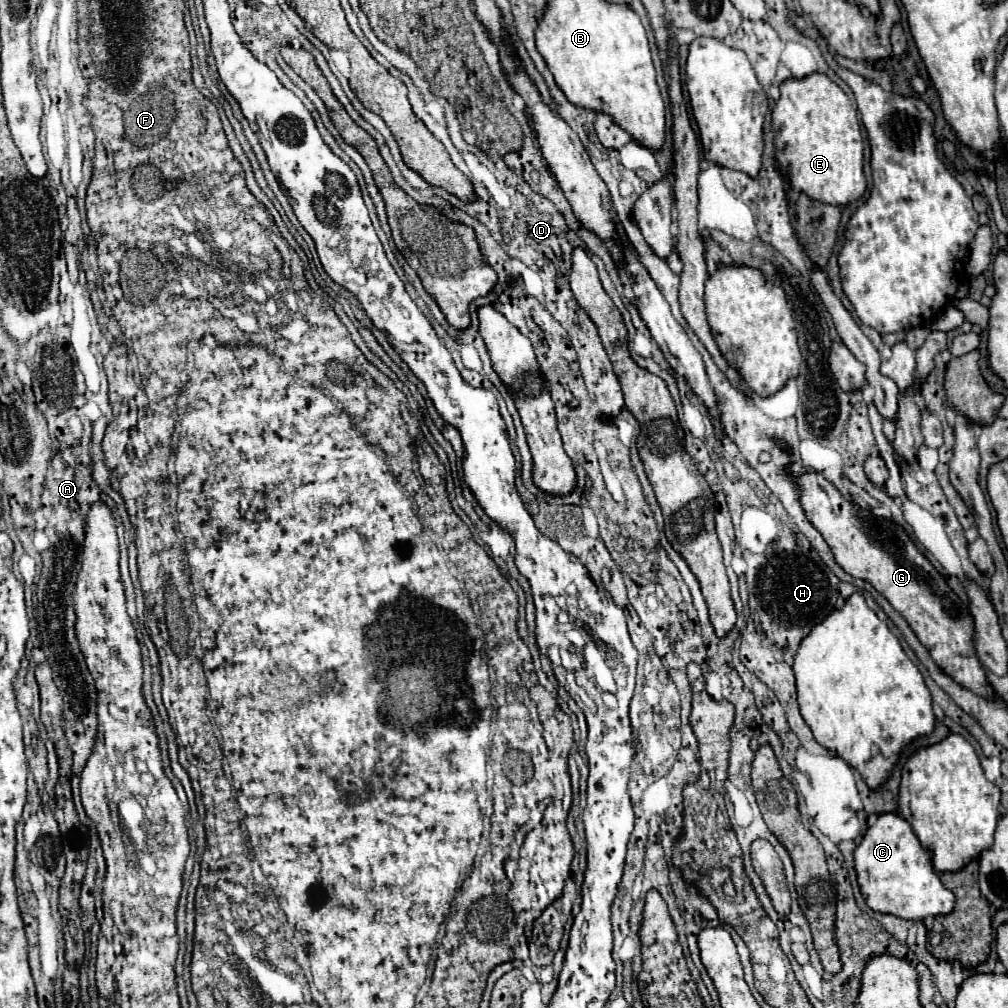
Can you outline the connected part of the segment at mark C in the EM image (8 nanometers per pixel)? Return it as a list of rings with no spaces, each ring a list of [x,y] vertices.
[[[882,814],[878,816],[878,822],[866,830],[860,846],[854,852],[854,868],[858,874],[860,892],[874,912],[892,914],[902,920],[924,920],[928,916],[950,914],[954,908],[954,894],[942,886],[938,874],[932,868],[930,854],[920,846],[910,824],[898,814]]]

